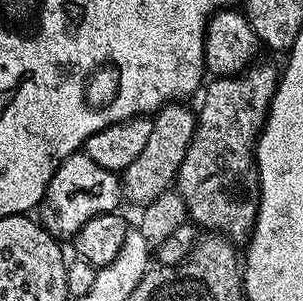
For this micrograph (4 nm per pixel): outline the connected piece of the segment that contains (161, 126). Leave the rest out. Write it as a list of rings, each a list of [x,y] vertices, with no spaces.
[[[186,103],[163,105],[152,120],[152,136],[144,143],[140,155],[128,167],[122,170],[120,180],[124,186],[124,197],[127,202],[145,207],[175,184],[180,163],[192,143],[192,135],[198,122],[195,110],[189,109]]]

